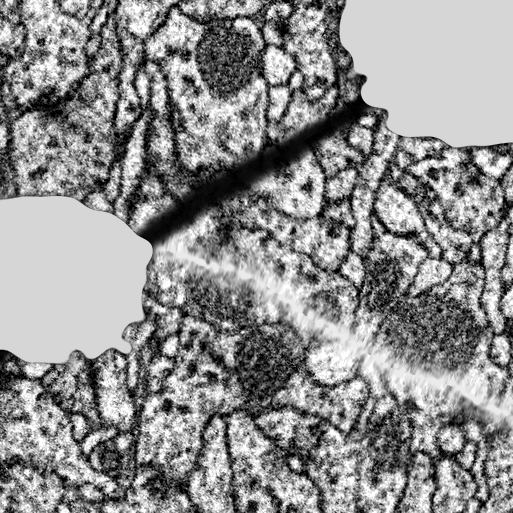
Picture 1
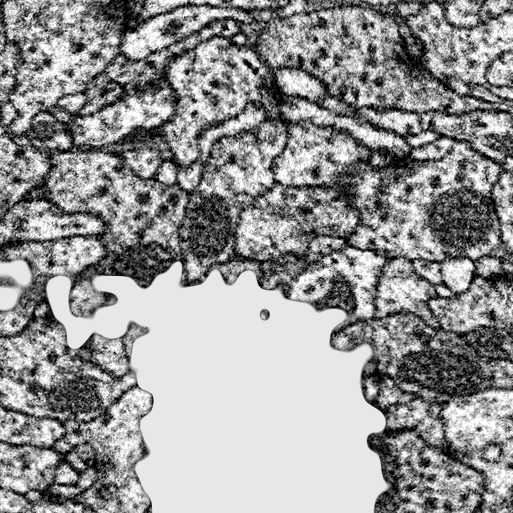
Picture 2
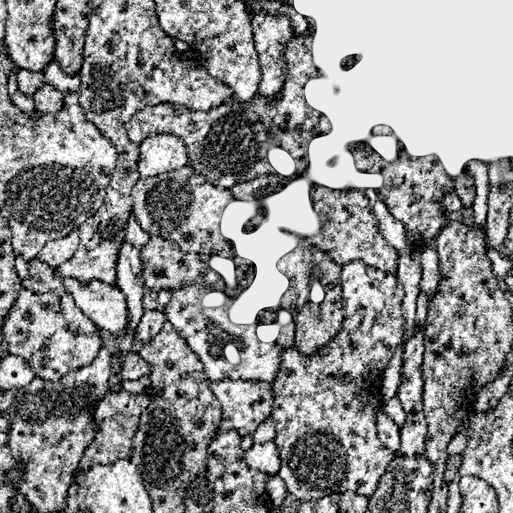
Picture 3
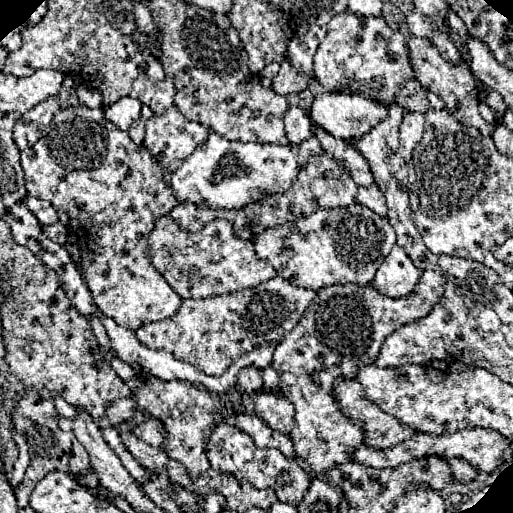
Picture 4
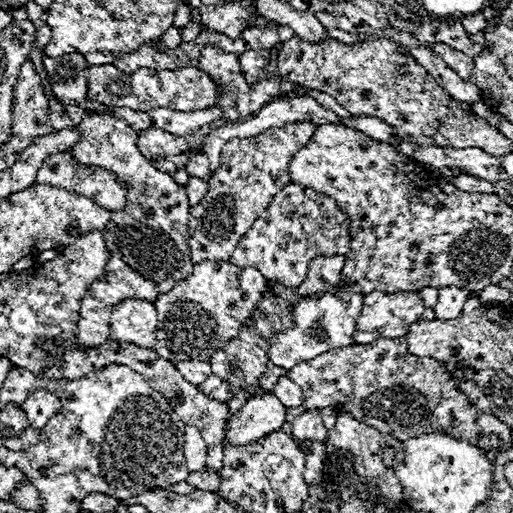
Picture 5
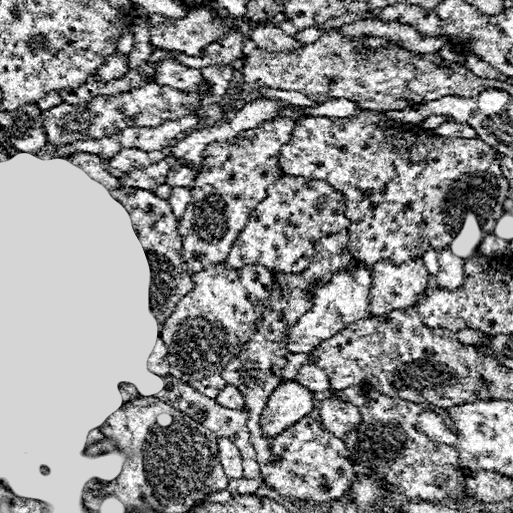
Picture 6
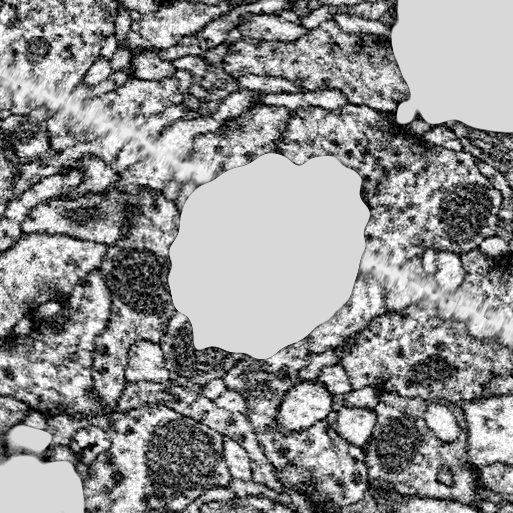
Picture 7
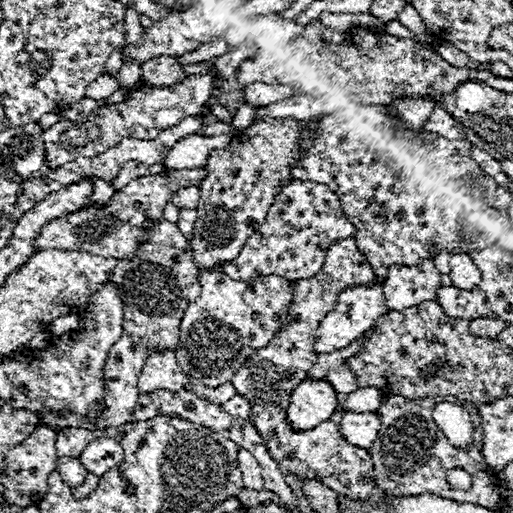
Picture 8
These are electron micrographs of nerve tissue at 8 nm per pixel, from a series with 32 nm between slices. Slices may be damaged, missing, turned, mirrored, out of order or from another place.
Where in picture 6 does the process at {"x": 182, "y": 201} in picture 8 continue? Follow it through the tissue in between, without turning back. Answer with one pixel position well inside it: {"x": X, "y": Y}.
{"x": 183, "y": 176}

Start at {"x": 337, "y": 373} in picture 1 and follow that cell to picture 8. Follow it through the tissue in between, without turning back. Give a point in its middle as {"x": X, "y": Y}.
{"x": 161, "y": 372}

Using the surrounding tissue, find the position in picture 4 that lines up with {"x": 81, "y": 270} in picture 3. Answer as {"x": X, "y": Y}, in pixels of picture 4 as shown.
{"x": 381, "y": 131}

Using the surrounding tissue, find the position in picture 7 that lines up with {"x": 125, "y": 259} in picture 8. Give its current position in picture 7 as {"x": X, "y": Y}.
{"x": 118, "y": 247}

